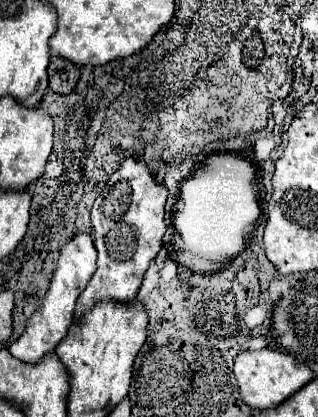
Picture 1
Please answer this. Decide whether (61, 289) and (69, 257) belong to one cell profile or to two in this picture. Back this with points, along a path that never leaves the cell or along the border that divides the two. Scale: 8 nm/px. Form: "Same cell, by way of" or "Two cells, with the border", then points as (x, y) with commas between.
Same cell, by way of (59, 284)

